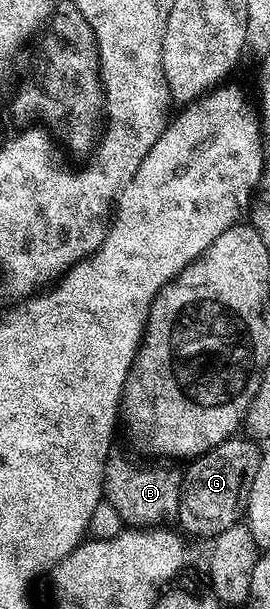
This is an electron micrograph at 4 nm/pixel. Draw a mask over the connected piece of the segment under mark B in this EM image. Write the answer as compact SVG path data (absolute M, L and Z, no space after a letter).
M119 452L113 453L108 459L106 468L104 469L104 498L110 504L114 504L114 508L118 508L118 516L122 516L122 520L132 528L154 528L168 522L177 517L180 513L180 489L184 483L184 470L179 465L163 466L160 462L135 462L132 458L127 458Z

